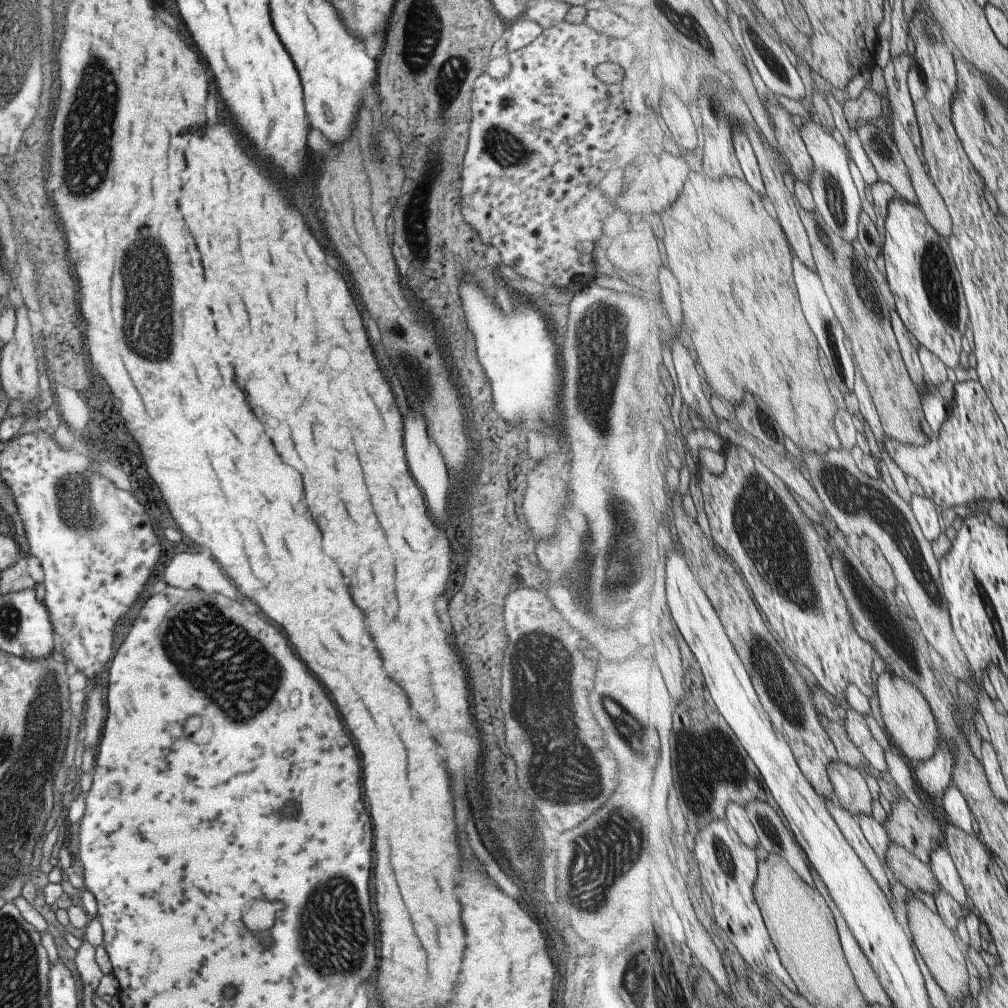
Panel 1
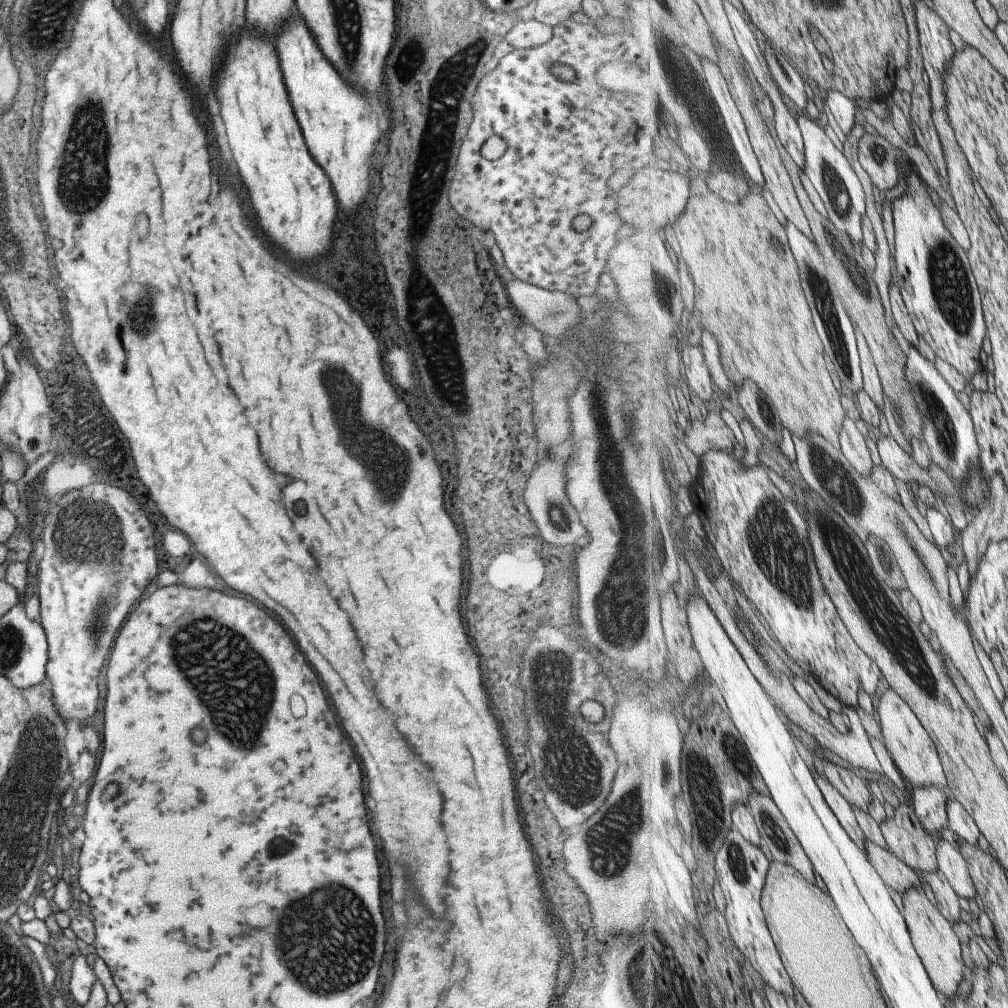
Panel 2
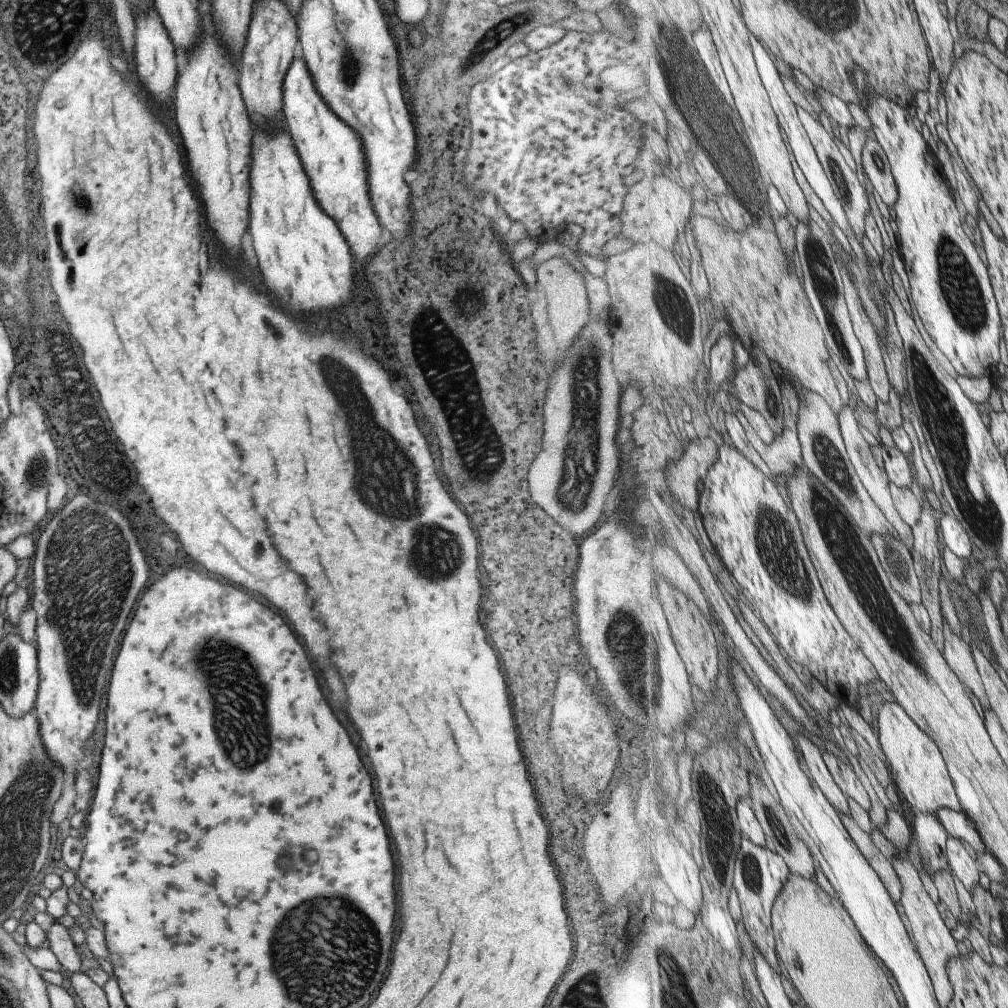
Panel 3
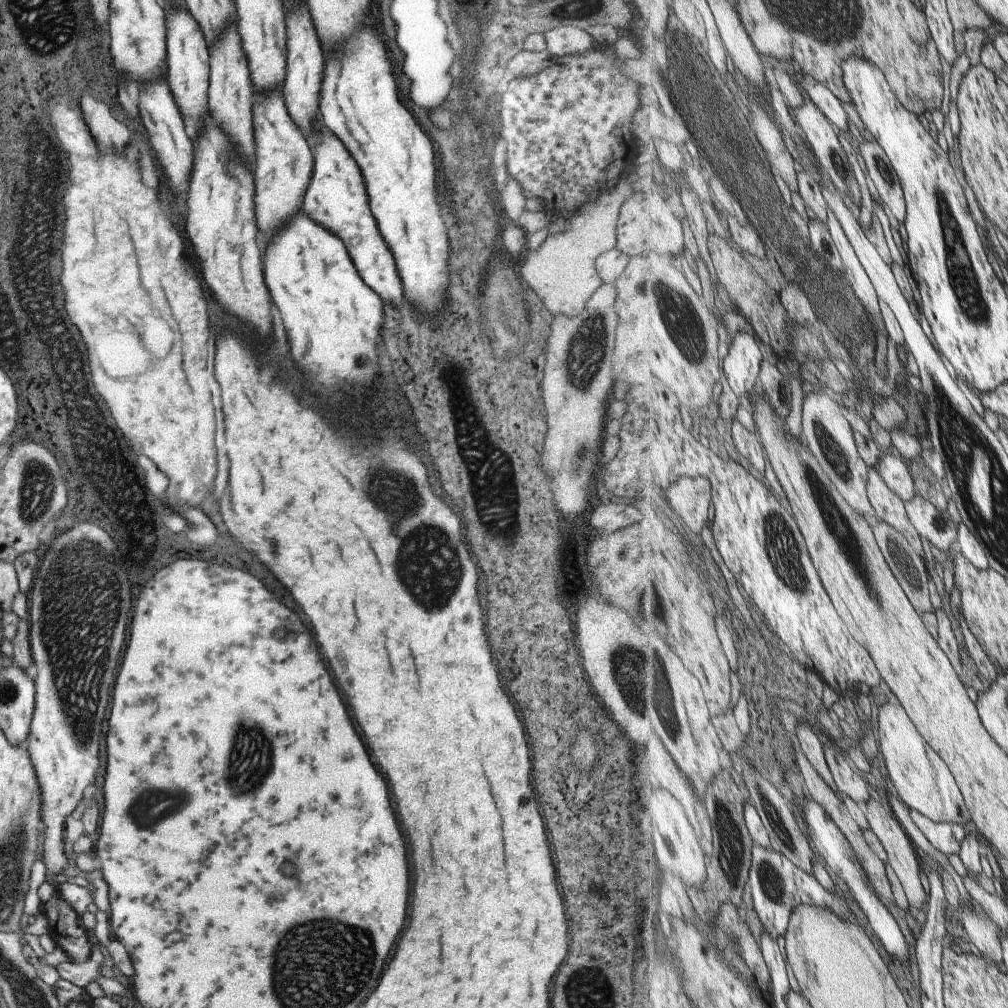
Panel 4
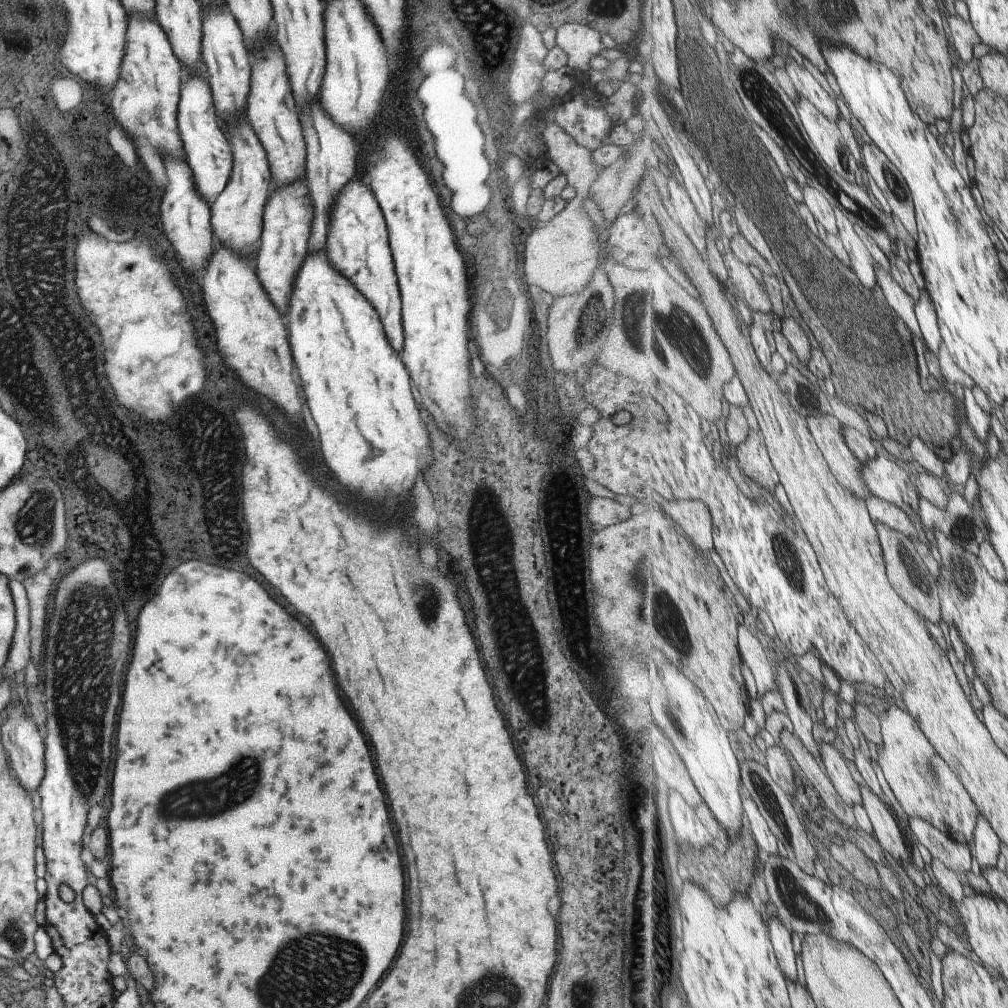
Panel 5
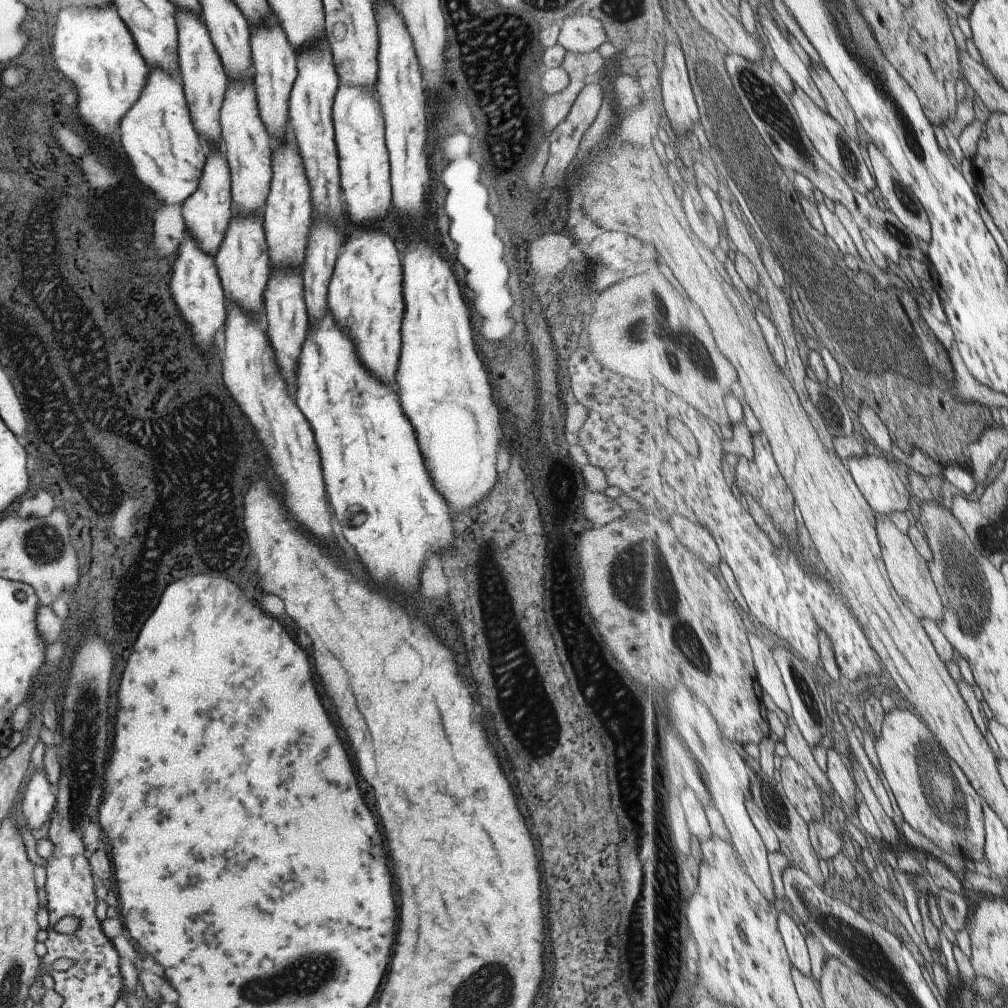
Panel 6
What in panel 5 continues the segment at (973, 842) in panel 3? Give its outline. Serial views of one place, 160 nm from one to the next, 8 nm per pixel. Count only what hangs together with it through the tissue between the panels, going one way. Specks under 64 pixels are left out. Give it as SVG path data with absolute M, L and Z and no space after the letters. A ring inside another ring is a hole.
M919 817L910 818L908 824L914 840L923 844L931 852L933 858L944 862L961 876L964 872L971 870L973 858L971 858L971 850L967 843L955 841Z

